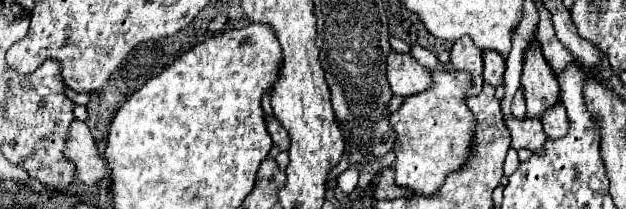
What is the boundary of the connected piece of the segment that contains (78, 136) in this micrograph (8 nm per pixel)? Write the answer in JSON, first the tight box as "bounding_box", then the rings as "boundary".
{"bounding_box":[64,119,108,185],"boundary":[[[74,119],[70,123],[64,157],[74,163],[76,179],[84,185],[96,185],[108,177],[108,165],[104,157],[100,157],[88,125],[82,121]]]}

